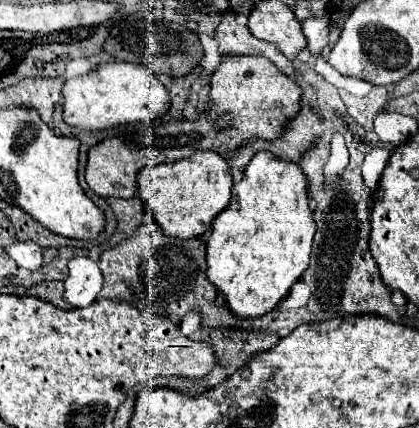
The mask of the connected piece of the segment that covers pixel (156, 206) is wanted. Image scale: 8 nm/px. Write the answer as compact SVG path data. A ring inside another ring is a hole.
M199 151L187 159L145 167L137 173L137 194L145 201L147 211L155 217L165 235L181 239L205 235L211 221L229 205L231 187L233 177L229 163L213 151Z

